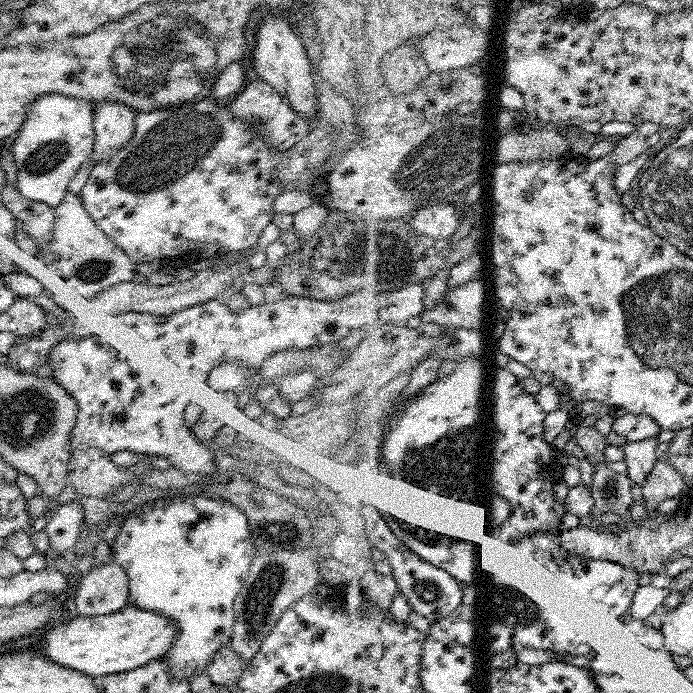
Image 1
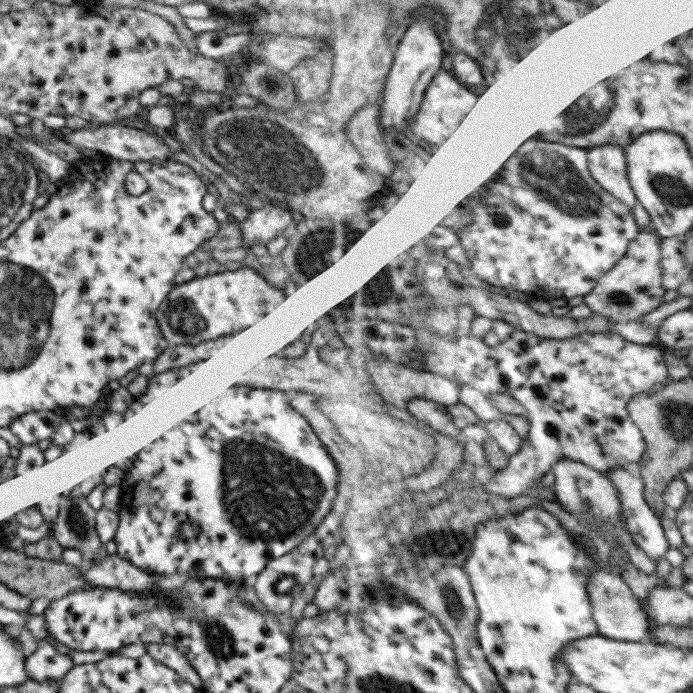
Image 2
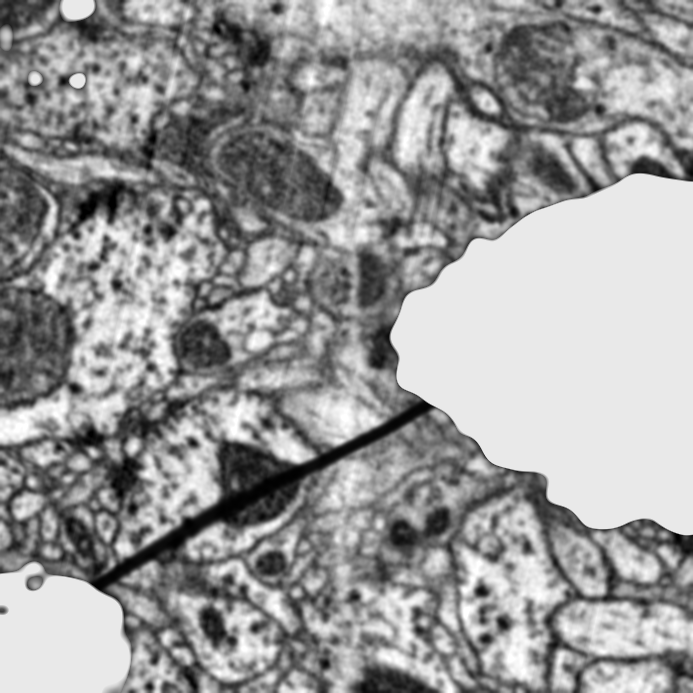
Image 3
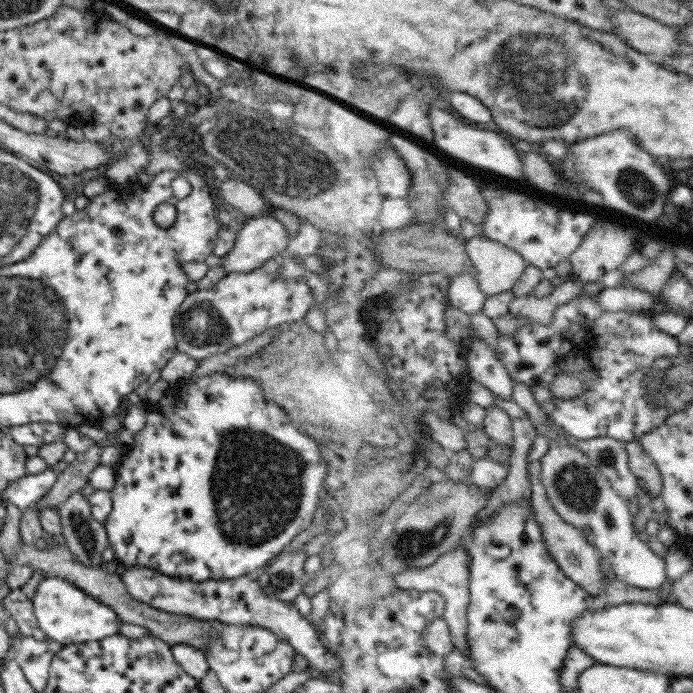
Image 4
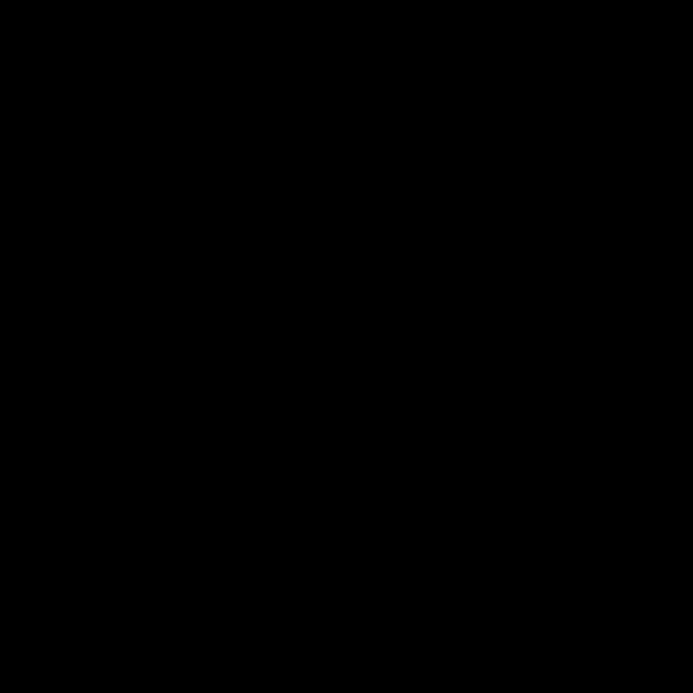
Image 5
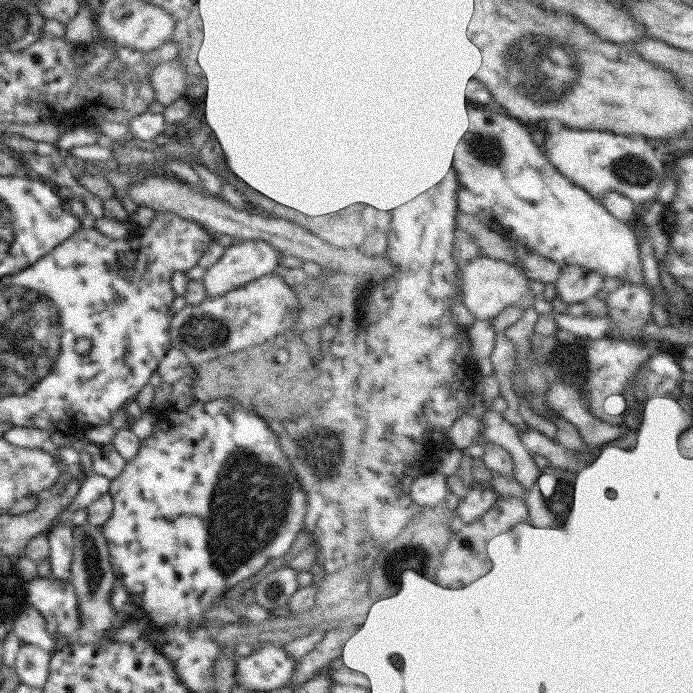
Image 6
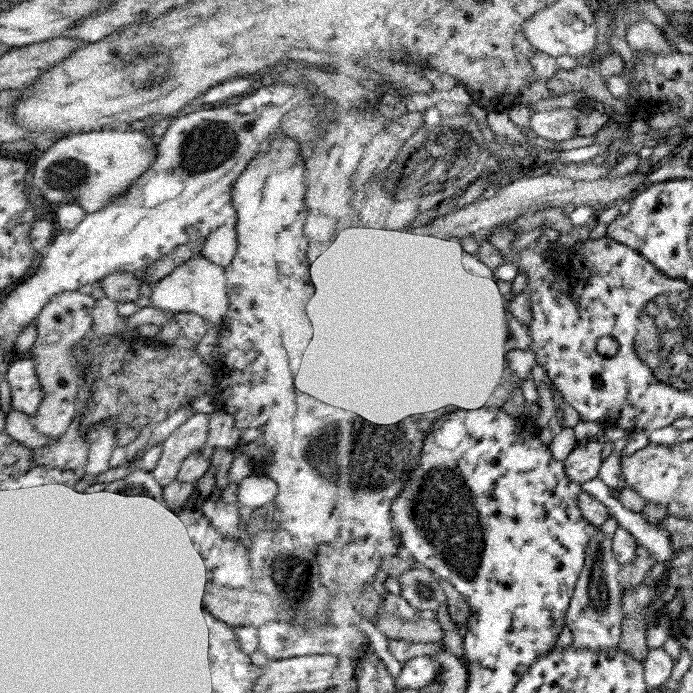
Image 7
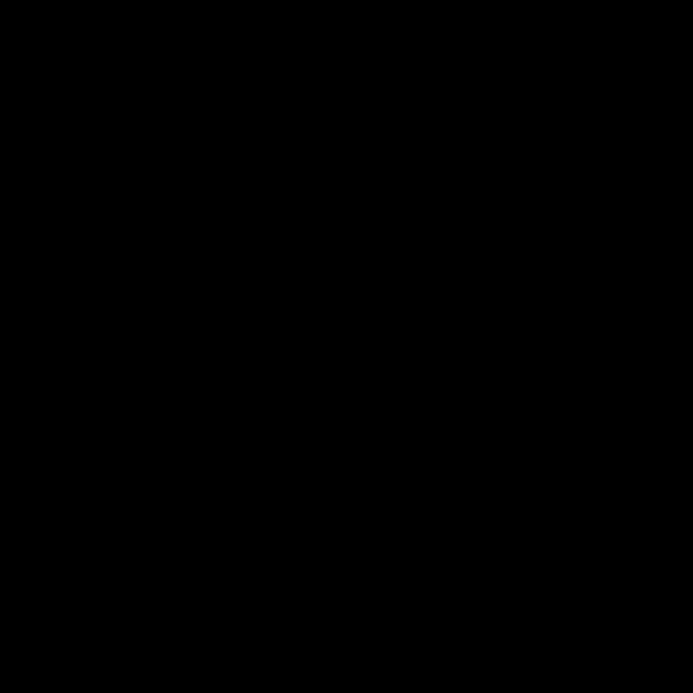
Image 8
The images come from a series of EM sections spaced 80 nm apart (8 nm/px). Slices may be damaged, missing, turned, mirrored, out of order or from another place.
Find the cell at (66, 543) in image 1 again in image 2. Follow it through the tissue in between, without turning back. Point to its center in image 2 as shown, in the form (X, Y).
(644, 526)

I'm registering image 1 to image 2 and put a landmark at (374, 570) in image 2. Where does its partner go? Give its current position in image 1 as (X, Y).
(335, 571)

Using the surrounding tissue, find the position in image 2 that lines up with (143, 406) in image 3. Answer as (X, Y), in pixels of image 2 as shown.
(127, 379)

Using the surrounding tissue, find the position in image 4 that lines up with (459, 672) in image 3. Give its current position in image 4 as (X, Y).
(464, 672)

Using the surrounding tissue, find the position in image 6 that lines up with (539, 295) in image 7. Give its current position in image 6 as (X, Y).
(153, 295)

